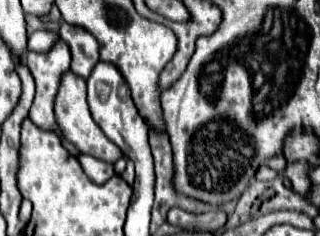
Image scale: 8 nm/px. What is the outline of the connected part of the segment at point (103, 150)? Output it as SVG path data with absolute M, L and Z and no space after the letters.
M68 71L64 75L62 87L60 87L60 93L56 99L56 119L58 119L58 125L62 127L66 139L72 141L80 149L80 153L92 155L92 157L108 161L108 163L114 163L118 157L122 157L120 149L96 127L96 123L90 115L90 109L86 105L86 81L80 81L80 77L76 77L72 71Z

